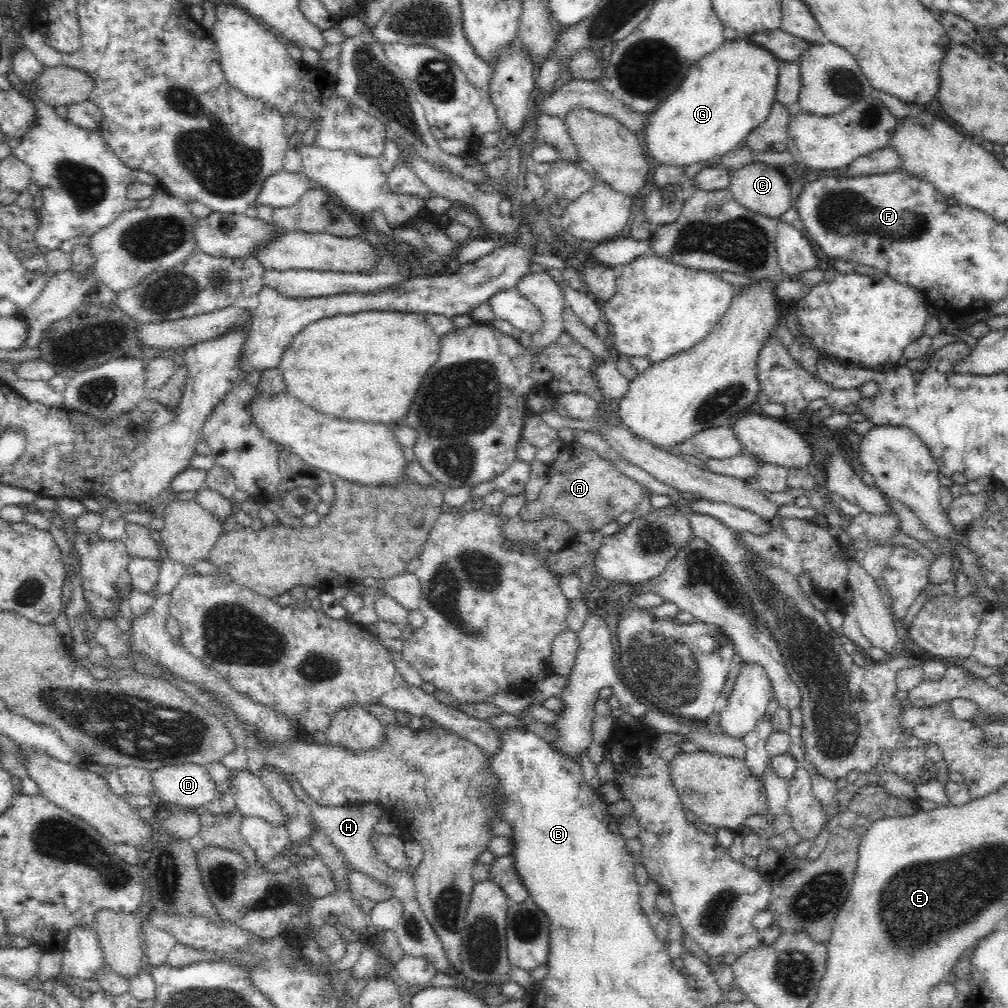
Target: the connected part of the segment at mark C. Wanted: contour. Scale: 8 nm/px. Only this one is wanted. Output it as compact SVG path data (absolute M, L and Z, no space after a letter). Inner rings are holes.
M752 160L742 168L732 171L728 190L733 193L734 199L746 209L778 220L782 214L794 207L790 194L790 185L786 176L782 175L776 165L768 165Z

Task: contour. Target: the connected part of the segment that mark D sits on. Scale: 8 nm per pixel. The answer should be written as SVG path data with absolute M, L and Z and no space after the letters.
M196 763L160 766L150 771L157 800L183 809L205 808L218 798L217 783Z

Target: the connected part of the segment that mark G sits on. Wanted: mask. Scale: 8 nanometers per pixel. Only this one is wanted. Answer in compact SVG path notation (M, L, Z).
M738 36L696 61L680 86L664 98L644 122L648 156L659 165L688 165L709 161L737 148L768 118L776 96L781 60L770 50Z

